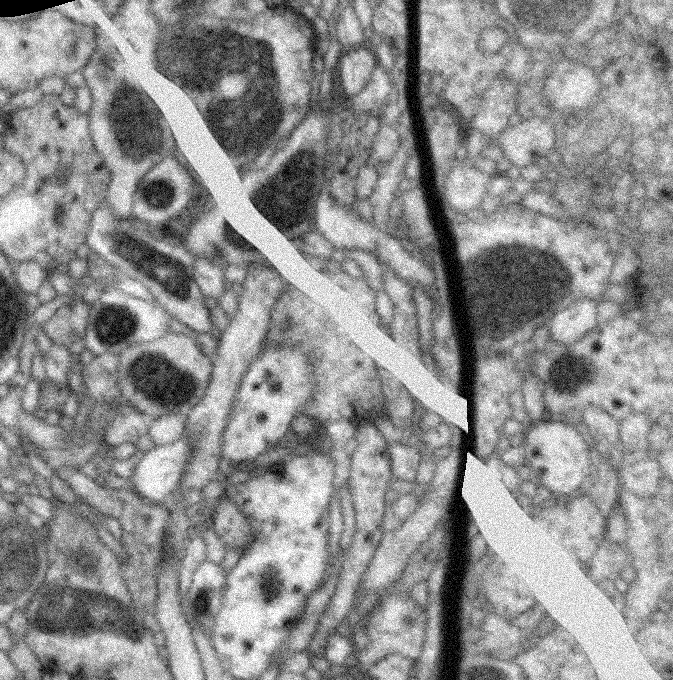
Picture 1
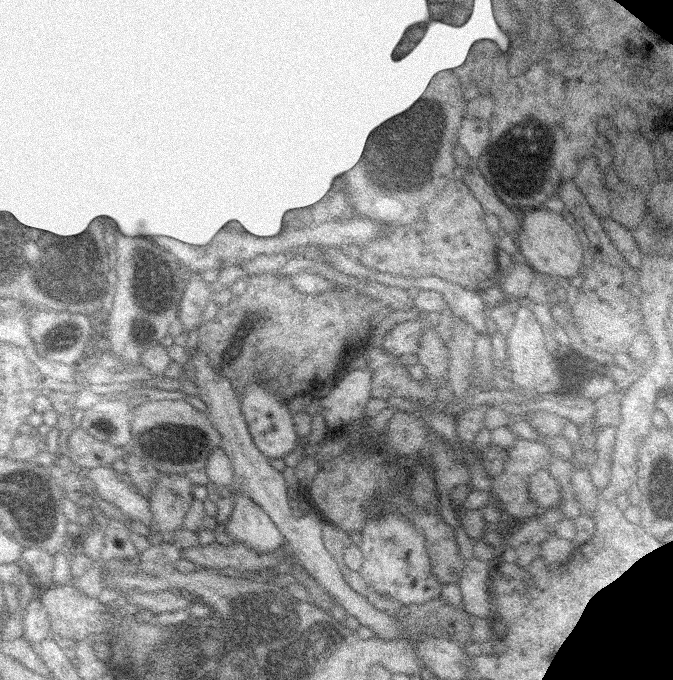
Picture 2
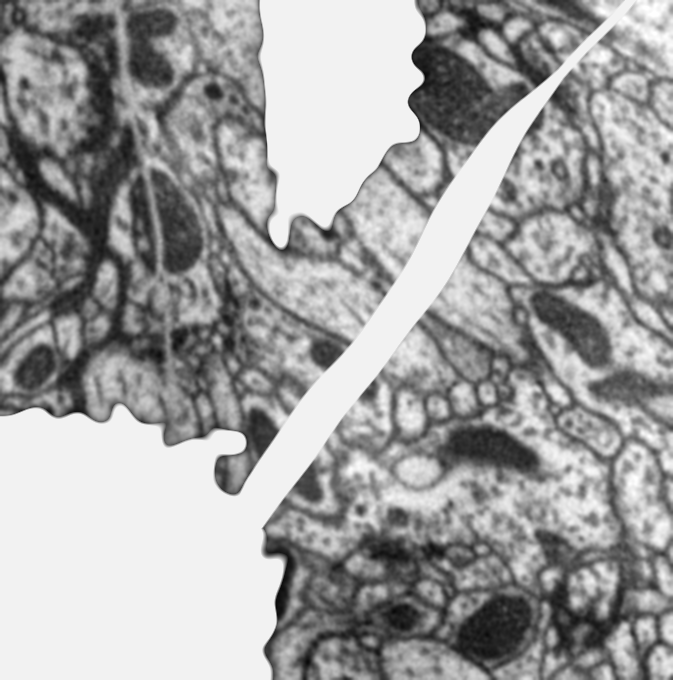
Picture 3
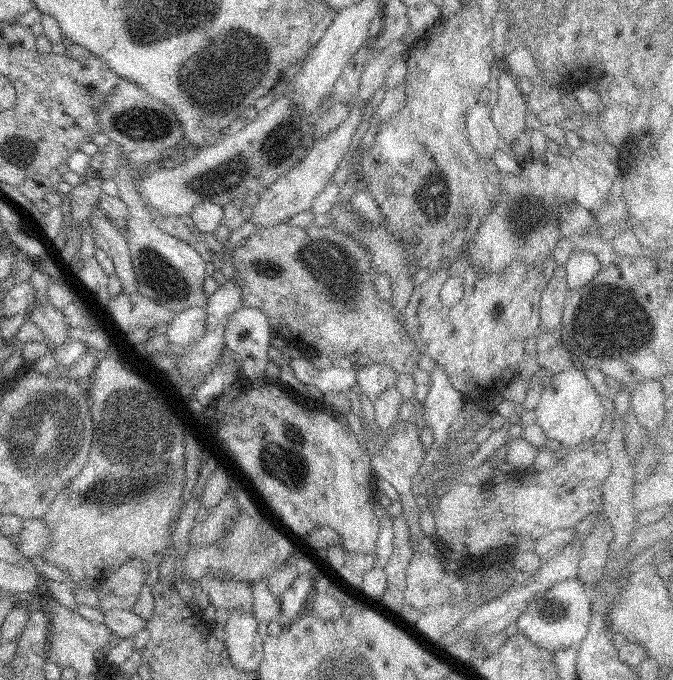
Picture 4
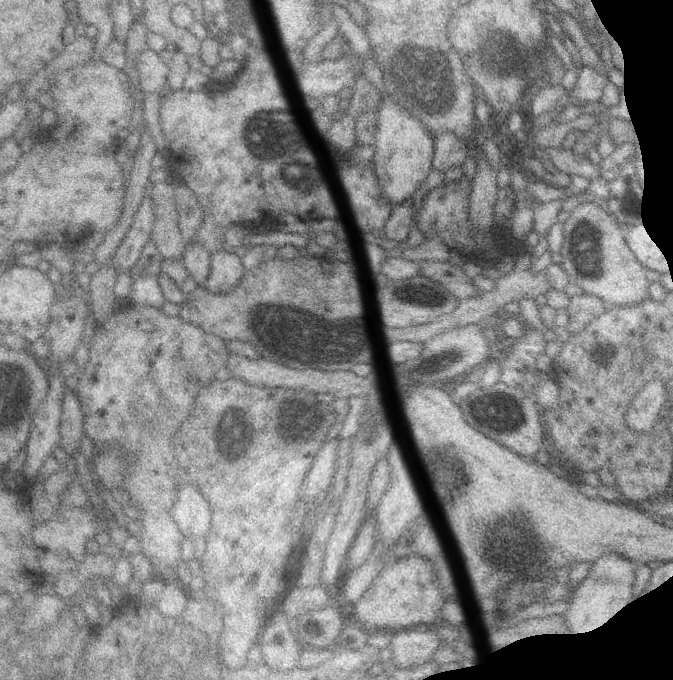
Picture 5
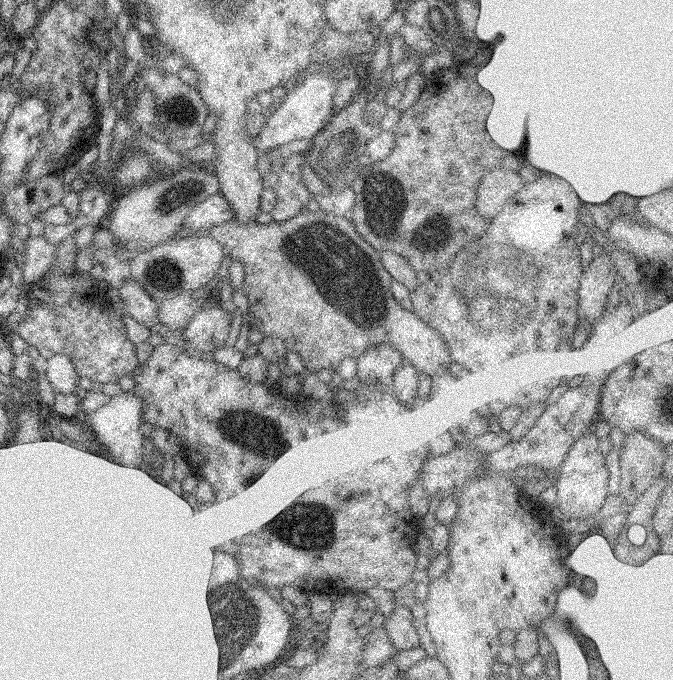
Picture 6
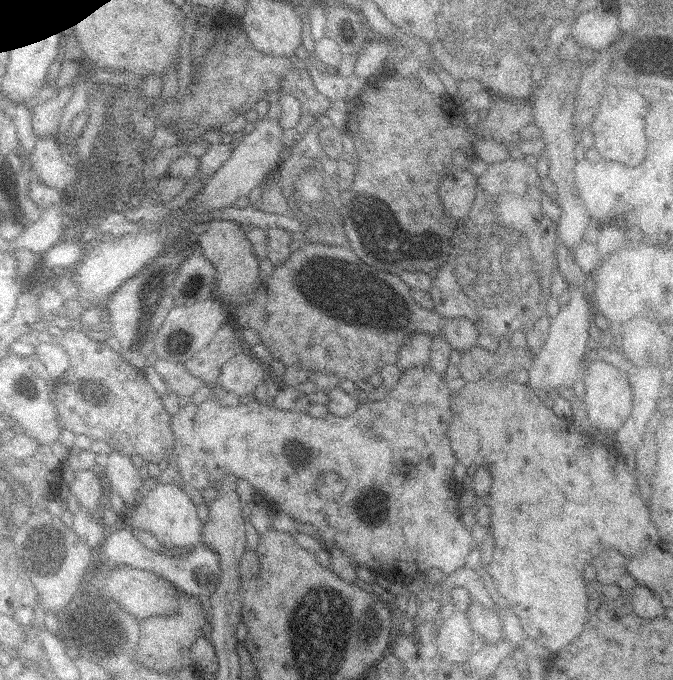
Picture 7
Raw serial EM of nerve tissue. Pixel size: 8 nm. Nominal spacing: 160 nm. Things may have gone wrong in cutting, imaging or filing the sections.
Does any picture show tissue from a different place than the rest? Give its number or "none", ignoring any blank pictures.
3

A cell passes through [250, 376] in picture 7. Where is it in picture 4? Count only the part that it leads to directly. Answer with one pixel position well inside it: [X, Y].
[187, 326]

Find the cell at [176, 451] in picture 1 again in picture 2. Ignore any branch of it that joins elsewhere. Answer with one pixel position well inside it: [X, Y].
[252, 527]

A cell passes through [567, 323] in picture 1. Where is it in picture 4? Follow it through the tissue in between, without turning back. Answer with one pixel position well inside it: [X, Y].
[579, 269]

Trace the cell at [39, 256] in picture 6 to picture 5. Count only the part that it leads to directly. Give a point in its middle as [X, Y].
[294, 309]

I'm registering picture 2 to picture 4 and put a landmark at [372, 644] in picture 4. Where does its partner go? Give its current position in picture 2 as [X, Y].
[584, 584]

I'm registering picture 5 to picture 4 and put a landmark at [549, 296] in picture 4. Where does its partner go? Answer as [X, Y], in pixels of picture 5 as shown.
[77, 406]

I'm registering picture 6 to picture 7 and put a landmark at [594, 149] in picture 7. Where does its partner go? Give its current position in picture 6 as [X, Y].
[641, 213]

